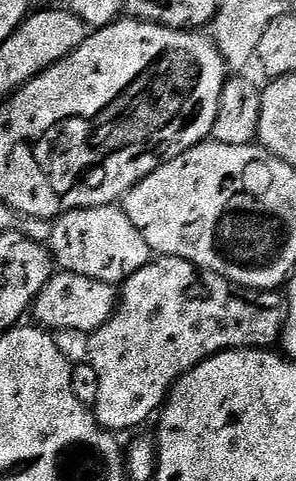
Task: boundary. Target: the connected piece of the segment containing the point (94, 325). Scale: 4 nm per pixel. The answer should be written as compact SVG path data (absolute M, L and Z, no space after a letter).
M56 272L47 281L47 286L35 298L33 317L48 331L64 329L67 333L90 335L103 326L113 316L117 308L117 289L112 282L94 281L85 275Z

